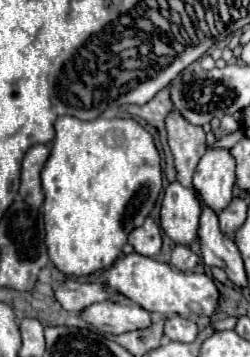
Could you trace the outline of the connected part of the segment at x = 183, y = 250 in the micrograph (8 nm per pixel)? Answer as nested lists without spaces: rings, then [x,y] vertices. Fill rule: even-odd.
[[[176,245],[172,251],[170,265],[180,271],[192,271],[198,265],[198,255],[188,245]]]

